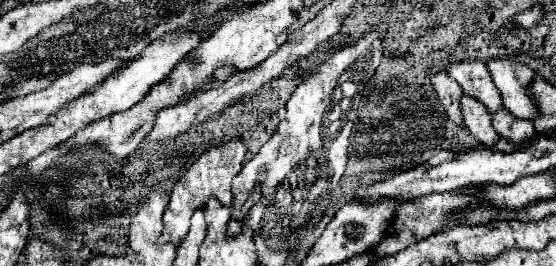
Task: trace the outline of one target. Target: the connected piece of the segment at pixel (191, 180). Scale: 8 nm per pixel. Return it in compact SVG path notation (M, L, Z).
M233 137L231 142L224 143L224 146L220 146L217 149L209 148L203 154L200 154L200 159L197 159L189 169L187 173L175 183L173 191L171 191L171 201L165 209L165 215L163 215L163 235L159 239L159 243L175 243L179 245L183 235L189 231L189 219L193 215L193 211L201 205L207 203L209 197L217 197L221 199L223 205L231 205L233 203L233 193L231 193L231 181L233 177L241 171L241 165L243 165L243 159L245 159L245 153L247 153L247 147L243 143L241 137Z

